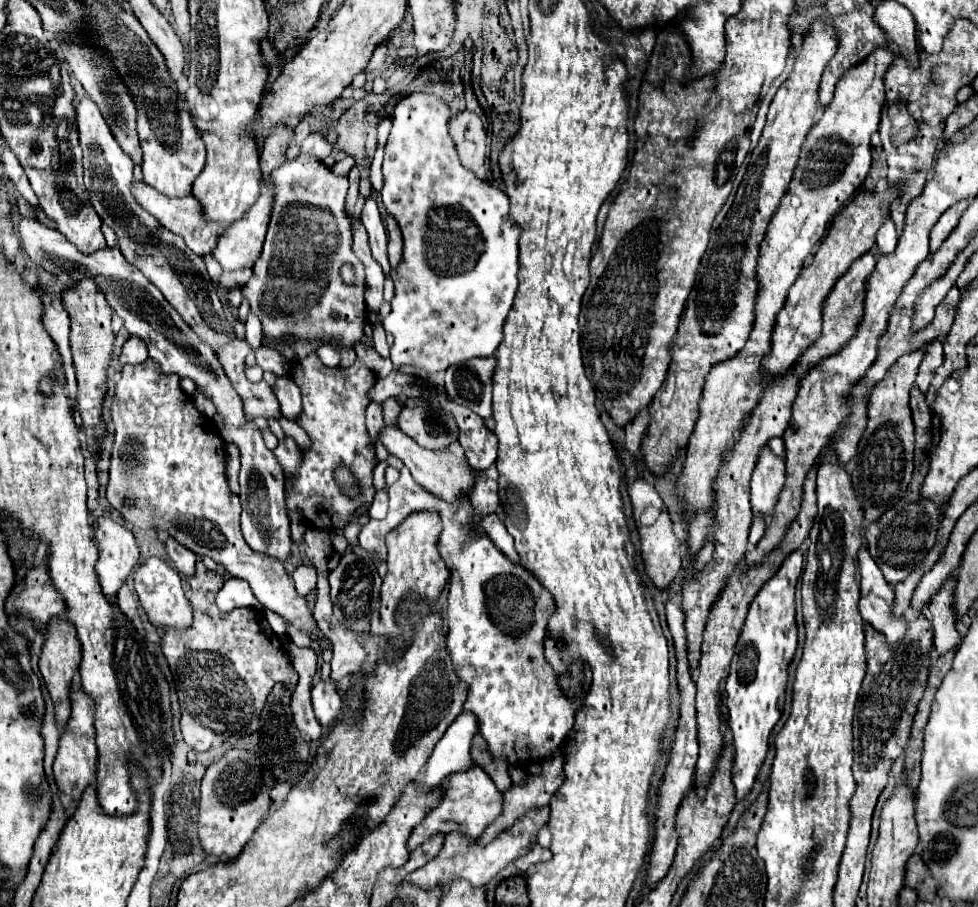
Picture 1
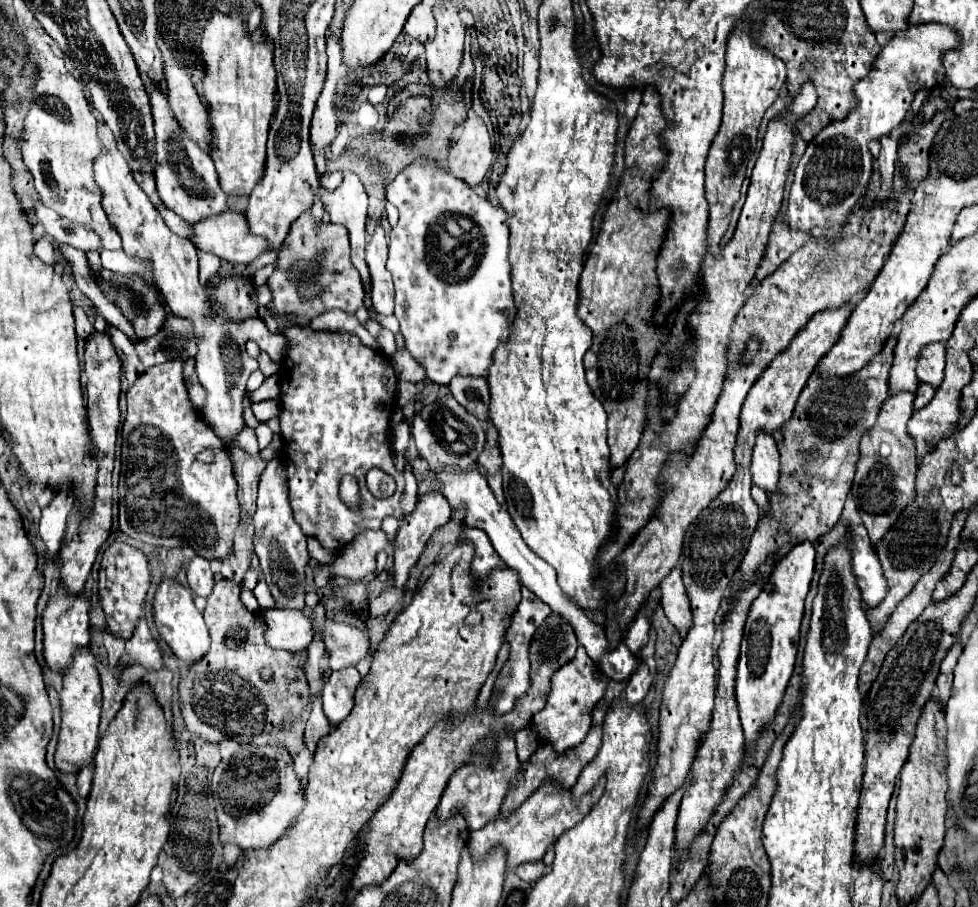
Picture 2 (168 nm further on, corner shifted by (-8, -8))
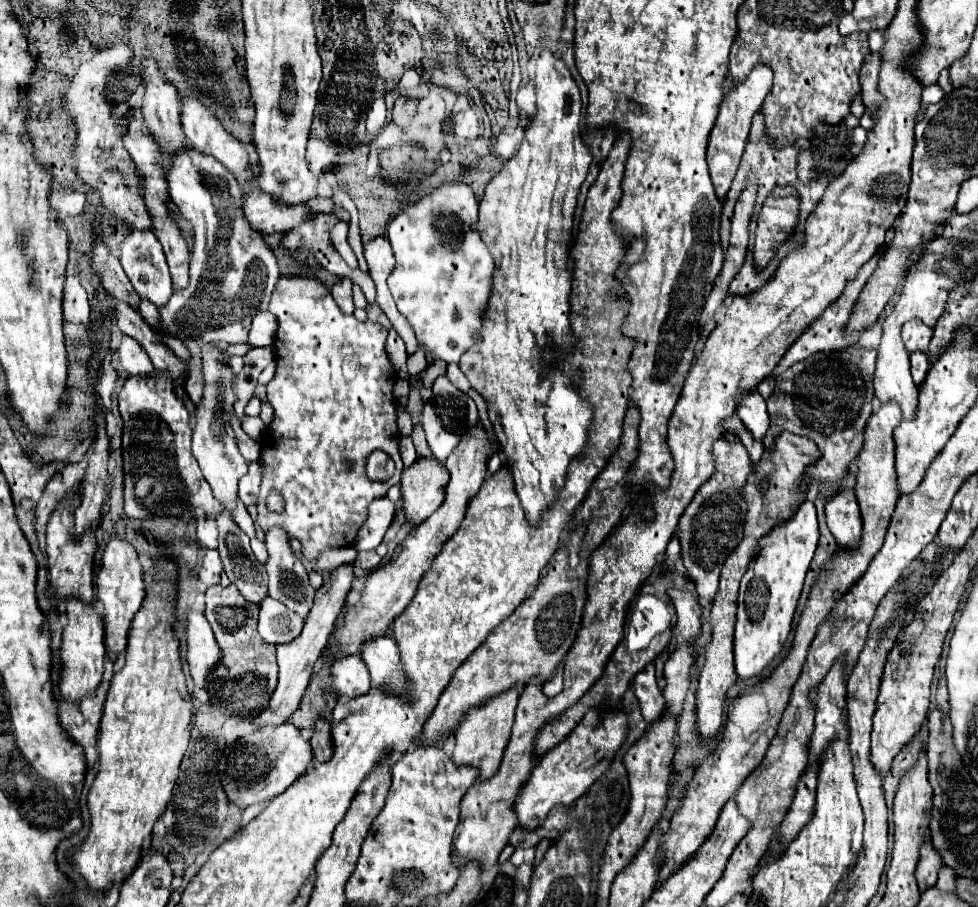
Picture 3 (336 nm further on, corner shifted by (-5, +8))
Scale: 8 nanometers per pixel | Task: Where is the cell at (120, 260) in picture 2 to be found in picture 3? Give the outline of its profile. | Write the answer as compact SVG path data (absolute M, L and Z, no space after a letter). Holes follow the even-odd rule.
M133 230L119 246L119 260L121 260L121 266L127 274L127 278L131 280L135 292L153 302L157 308L165 306L173 294L173 288L171 288L171 276L169 276L169 268L167 268L167 262L165 262L165 254L163 254L163 248L159 244L159 240L153 236L151 230Z

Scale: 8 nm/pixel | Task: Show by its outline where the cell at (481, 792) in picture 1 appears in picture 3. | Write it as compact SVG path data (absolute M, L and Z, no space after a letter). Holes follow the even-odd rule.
M511 688L509 692L501 692L501 696L493 696L493 700L489 700L487 704L481 704L479 708L469 708L469 712L465 712L459 722L459 728L455 730L457 746L453 750L453 762L479 768L479 778L475 784L487 780L487 776L493 776L501 764L503 750L511 736L517 698L519 698L519 692Z

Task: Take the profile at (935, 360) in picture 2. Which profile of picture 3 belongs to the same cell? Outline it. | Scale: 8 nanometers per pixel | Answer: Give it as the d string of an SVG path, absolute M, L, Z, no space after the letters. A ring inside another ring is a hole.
M909 320L903 324L903 330L901 330L903 344L909 352L915 352L915 350L927 352L931 336L933 336L933 330L925 326L921 320Z

